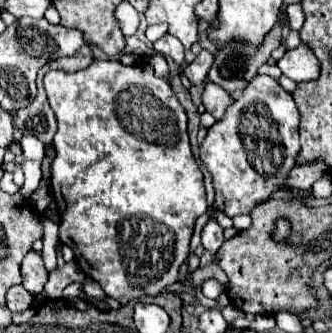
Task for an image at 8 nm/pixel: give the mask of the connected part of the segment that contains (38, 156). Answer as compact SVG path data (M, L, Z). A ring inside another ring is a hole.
M24 134L20 140L20 146L22 146L26 158L30 158L30 160L42 160L44 158L44 144L36 136Z

